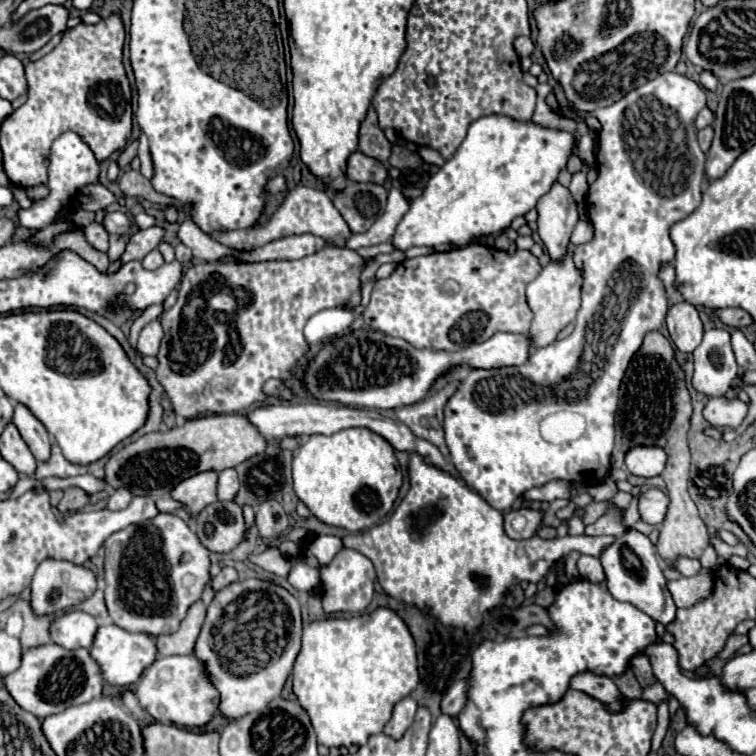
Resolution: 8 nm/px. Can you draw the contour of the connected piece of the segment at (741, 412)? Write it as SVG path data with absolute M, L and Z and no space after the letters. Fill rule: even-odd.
M712 398L706 408L704 408L704 418L714 426L714 428L732 428L736 430L742 420L746 418L748 404L738 400L738 398Z

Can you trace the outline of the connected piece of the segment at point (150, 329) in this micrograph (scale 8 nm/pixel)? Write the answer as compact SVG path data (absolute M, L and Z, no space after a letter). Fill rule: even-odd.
M158 320L146 324L138 336L138 350L144 354L144 356L156 356L158 354L158 348L160 348L160 342L162 342L162 326Z

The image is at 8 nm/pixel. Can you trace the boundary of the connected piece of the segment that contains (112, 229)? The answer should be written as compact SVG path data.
M108 212L104 216L104 228L108 230L108 234L126 236L132 228L132 220L124 212Z

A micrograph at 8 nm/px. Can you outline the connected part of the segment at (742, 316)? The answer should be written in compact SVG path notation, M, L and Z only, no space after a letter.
M724 308L724 310L718 310L716 314L730 328L744 328L744 326L750 326L754 322L752 316L742 308Z

